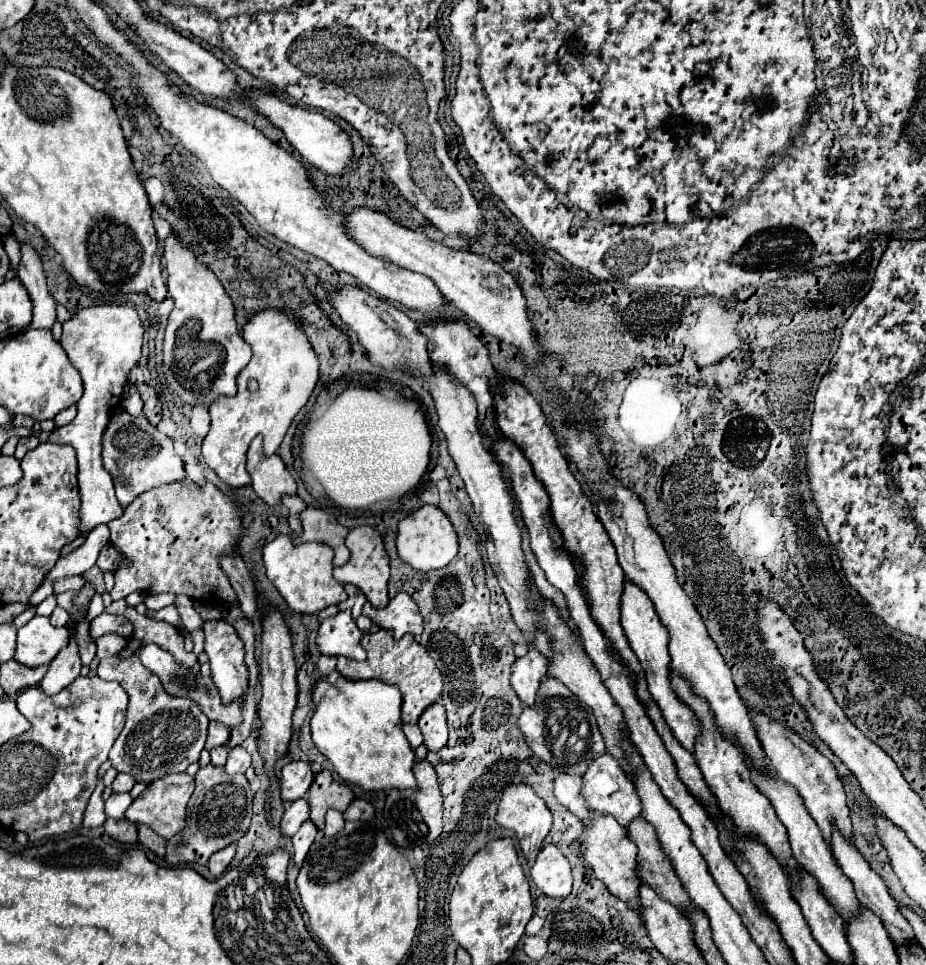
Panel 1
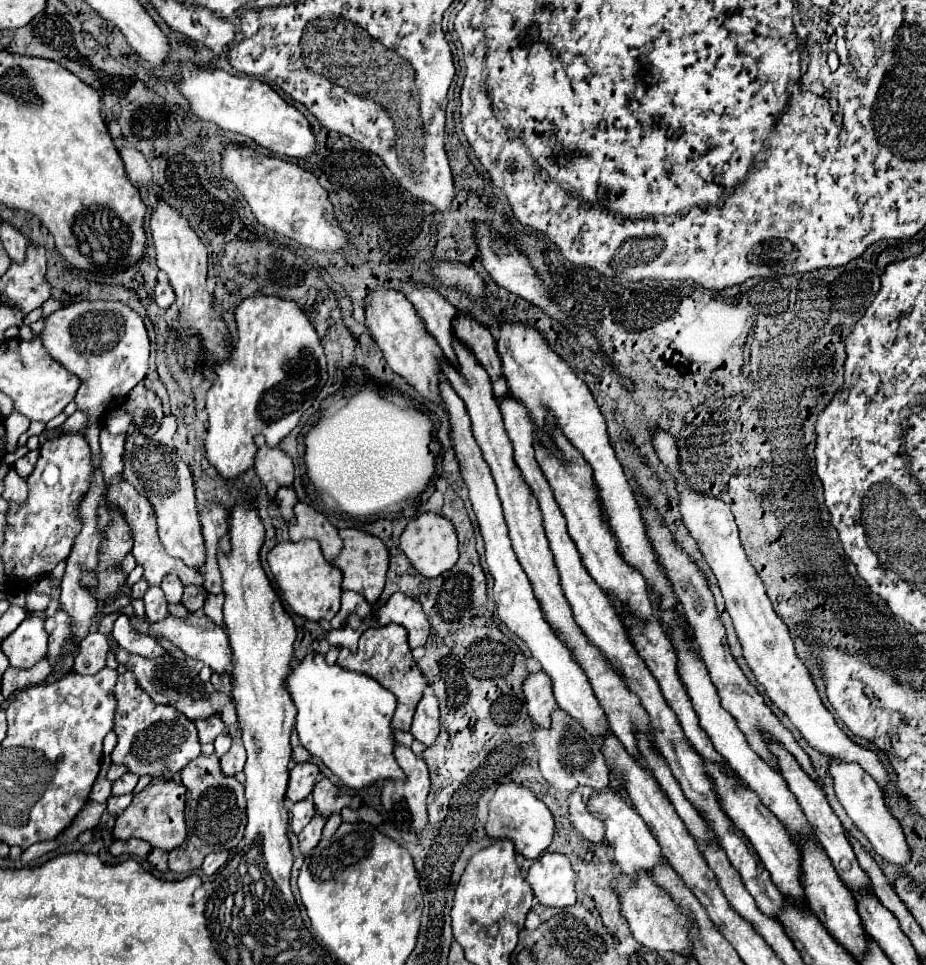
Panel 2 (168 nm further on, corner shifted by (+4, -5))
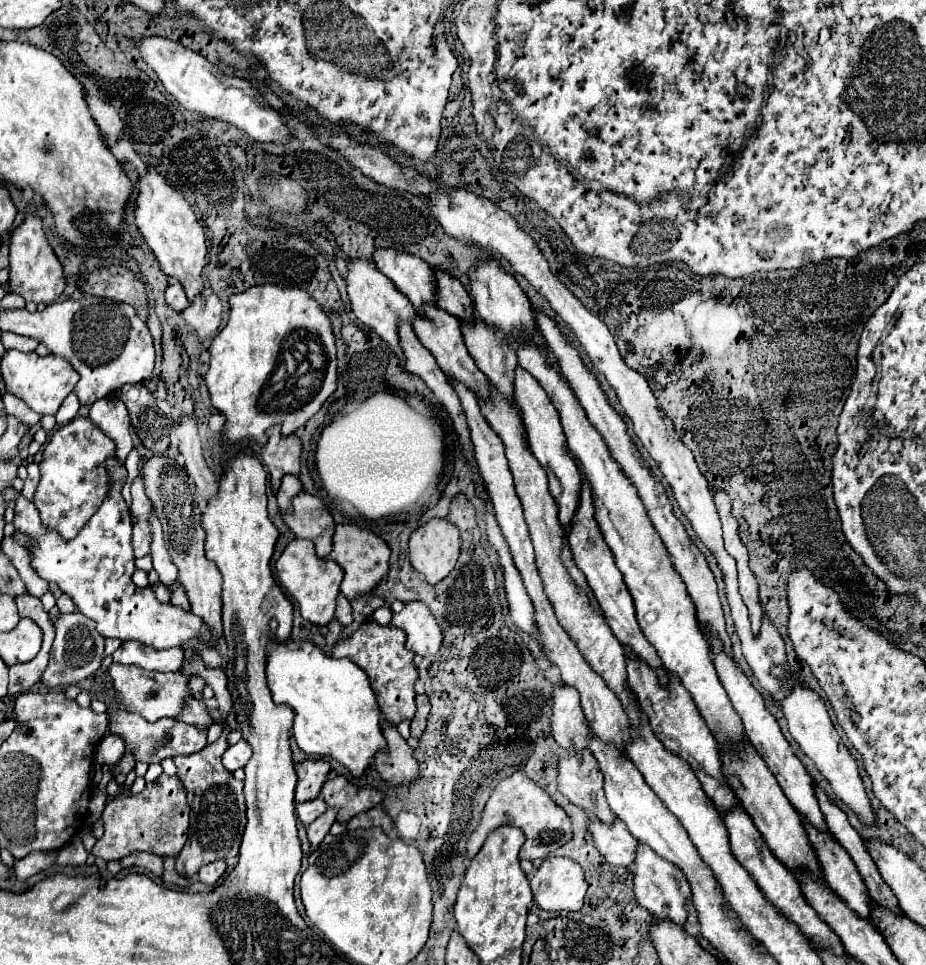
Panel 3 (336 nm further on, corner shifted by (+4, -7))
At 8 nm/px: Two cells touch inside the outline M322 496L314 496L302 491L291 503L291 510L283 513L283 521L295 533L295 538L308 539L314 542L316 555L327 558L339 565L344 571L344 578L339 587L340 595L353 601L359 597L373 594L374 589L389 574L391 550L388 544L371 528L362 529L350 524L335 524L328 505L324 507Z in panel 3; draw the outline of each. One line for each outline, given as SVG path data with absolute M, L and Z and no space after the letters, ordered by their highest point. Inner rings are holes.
M302 491L291 503L291 510L283 513L283 521L295 533L295 538L314 542L316 555L327 558L331 553L335 520L324 507L322 496Z
M335 524L331 553L327 555L327 560L332 560L344 571L344 578L339 587L340 595L353 601L359 597L373 594L374 589L389 574L389 561L391 559L391 550L388 544L383 541L379 535L371 528L362 529L350 524Z

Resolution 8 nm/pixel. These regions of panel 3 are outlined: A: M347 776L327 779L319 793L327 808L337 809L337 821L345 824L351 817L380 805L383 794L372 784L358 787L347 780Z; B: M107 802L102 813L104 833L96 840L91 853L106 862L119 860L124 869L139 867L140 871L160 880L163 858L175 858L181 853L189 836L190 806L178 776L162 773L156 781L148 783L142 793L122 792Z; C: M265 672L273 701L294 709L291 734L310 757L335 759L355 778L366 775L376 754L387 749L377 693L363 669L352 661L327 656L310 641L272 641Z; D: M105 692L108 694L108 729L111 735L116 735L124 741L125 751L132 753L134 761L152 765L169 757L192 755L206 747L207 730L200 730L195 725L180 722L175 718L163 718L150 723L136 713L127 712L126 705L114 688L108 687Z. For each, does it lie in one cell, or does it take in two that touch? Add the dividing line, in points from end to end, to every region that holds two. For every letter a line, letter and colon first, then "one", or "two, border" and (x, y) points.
A: one
B: two, border (162, 858), (153, 852), (135, 851), (127, 853), (119, 860)
C: one
D: one

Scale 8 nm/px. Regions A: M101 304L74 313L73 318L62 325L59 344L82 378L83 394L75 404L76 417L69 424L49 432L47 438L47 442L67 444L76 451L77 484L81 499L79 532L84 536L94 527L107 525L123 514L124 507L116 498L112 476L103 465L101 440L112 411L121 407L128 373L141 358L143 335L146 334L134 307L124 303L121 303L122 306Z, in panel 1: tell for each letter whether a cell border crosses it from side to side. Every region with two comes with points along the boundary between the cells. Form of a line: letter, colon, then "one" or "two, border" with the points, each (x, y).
A: one

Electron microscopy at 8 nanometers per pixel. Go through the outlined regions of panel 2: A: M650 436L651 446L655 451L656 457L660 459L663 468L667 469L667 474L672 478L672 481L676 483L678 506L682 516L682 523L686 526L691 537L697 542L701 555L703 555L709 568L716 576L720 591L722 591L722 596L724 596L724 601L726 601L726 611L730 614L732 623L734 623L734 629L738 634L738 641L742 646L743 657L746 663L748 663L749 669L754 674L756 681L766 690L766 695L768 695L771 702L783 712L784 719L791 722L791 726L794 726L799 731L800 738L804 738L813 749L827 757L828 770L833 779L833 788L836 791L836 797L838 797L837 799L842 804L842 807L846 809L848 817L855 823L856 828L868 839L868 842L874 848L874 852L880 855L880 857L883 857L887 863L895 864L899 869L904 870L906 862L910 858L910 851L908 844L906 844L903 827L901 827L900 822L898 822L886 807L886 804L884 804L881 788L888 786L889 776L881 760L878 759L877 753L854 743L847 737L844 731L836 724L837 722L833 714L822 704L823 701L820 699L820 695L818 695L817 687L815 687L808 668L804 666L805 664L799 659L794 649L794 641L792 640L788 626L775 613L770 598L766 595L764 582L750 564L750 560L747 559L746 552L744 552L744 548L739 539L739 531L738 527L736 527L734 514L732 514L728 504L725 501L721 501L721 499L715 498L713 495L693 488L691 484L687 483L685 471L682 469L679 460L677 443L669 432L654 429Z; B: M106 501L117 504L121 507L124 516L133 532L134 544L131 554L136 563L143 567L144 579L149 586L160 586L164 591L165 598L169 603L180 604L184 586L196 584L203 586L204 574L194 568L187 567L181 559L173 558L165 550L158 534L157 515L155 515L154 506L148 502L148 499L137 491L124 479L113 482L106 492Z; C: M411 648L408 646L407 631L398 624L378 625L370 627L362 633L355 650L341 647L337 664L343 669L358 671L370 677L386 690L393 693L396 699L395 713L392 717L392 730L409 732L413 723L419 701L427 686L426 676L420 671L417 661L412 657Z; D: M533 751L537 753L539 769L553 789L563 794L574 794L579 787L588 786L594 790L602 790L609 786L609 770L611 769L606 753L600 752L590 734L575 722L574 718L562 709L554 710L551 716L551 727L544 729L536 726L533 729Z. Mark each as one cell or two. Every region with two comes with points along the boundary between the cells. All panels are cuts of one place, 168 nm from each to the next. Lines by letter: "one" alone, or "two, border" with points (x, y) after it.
A: two, border (827, 757), (835, 755), (846, 762), (857, 762), (881, 787)
B: two, border (160, 585), (161, 579), (170, 571), (173, 571), (185, 585)
C: one
D: one

